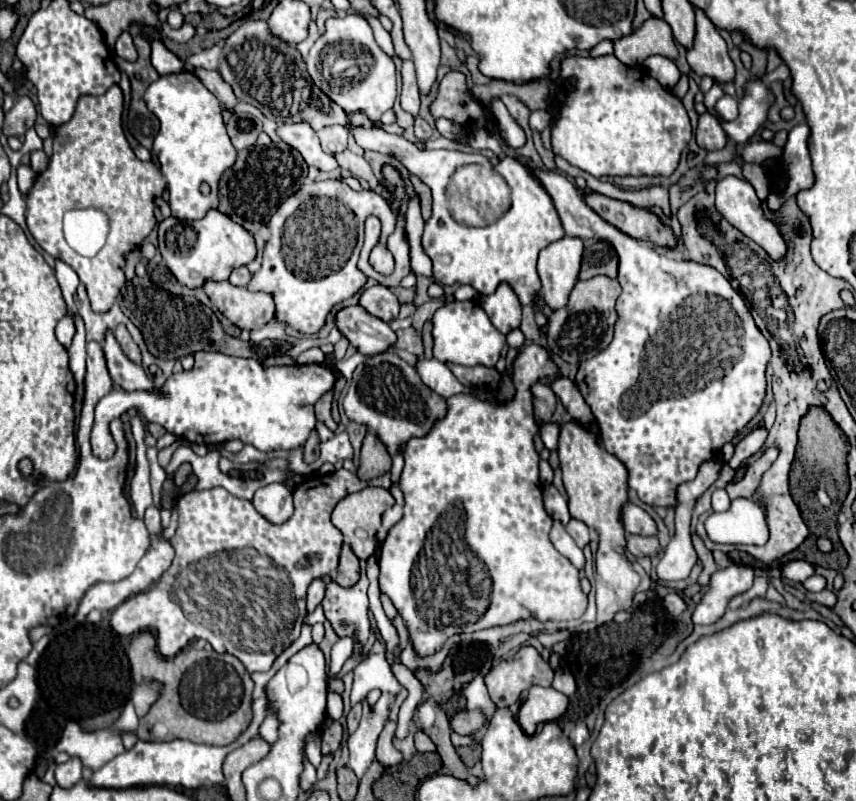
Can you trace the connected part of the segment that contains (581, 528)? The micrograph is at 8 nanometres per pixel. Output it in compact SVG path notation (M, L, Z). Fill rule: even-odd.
M570 519L570 523L566 525L566 531L574 537L574 541L578 543L578 547L586 547L588 545L588 527L582 521Z

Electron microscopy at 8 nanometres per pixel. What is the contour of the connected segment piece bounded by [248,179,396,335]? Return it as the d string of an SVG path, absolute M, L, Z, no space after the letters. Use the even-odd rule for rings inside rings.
M340 179L302 185L270 217L270 239L264 245L262 267L252 273L248 291L270 293L276 303L274 317L280 323L300 333L318 333L328 313L358 293L368 281L356 263L364 243L364 221L370 215L382 221L384 237L394 231L396 217L378 193L370 189L356 193Z

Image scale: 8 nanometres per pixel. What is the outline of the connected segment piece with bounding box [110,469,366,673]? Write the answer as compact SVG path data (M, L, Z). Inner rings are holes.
M346 469L306 479L294 489L294 515L284 525L272 525L270 521L260 517L260 513L250 501L238 499L222 487L180 495L176 501L178 529L170 539L170 545L174 547L176 555L170 569L164 573L162 581L150 587L150 591L130 597L112 613L112 629L120 635L134 635L146 629L158 633L158 653L162 657L174 657L182 647L188 645L190 639L208 639L216 653L230 653L238 657L248 673L268 671L274 659L300 635L300 627L306 617L306 589L312 579L330 577L338 567L342 533L330 523L330 513L334 511L338 501L348 495L348 489L364 487L366 483ZM228 625L234 625L236 631L230 629L228 633L216 633L220 629L228 629Z

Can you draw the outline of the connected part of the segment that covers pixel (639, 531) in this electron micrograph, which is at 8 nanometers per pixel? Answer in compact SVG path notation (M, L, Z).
M626 503L622 507L620 513L620 521L626 529L626 533L634 533L634 535L656 535L656 523L652 521L652 517L638 505Z

